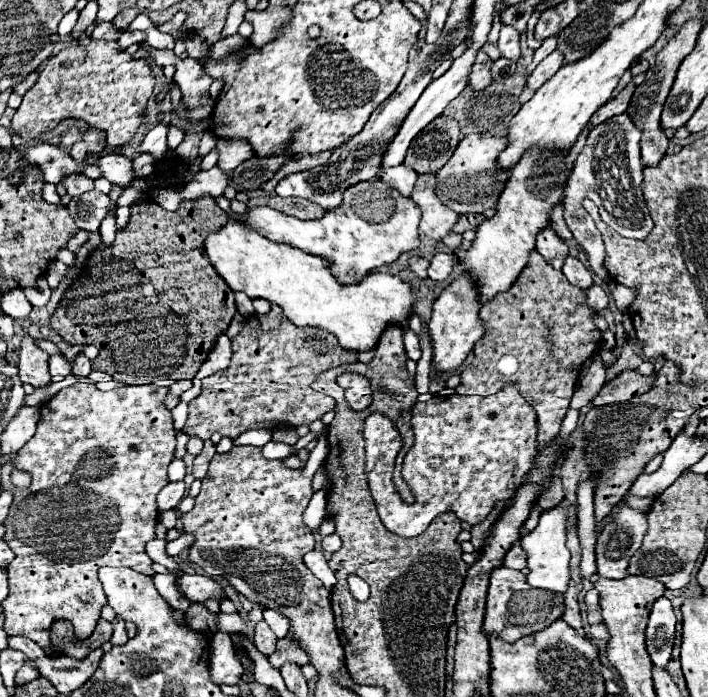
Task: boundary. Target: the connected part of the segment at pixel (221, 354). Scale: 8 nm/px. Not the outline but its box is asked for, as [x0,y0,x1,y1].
[197,334,233,380]

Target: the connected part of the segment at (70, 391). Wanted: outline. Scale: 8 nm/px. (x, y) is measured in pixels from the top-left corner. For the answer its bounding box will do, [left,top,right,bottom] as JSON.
[1,382,176,652]

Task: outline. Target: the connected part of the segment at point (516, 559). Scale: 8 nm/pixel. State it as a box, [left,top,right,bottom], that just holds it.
[503,542,527,570]

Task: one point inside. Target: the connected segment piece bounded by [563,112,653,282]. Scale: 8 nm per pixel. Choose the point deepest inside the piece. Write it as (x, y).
(608, 170)

